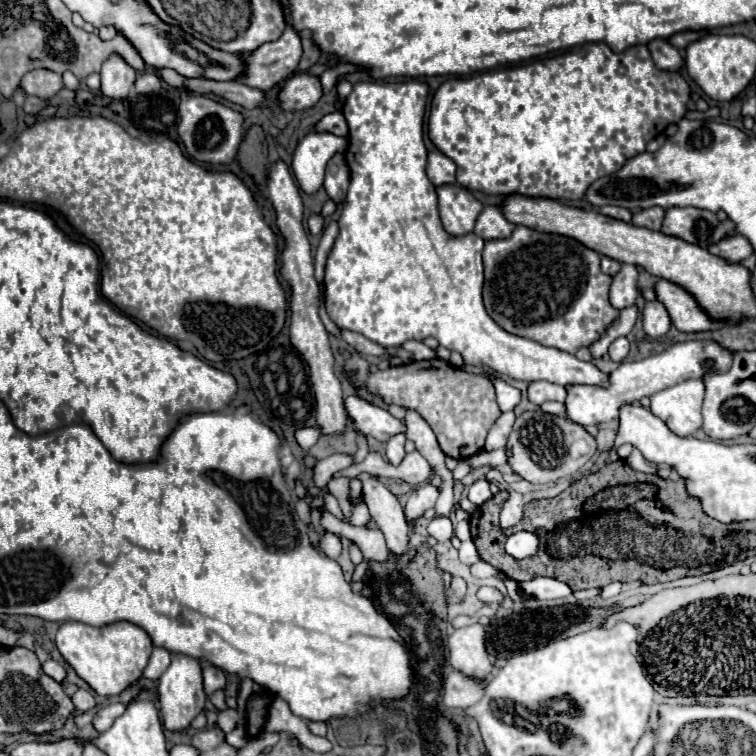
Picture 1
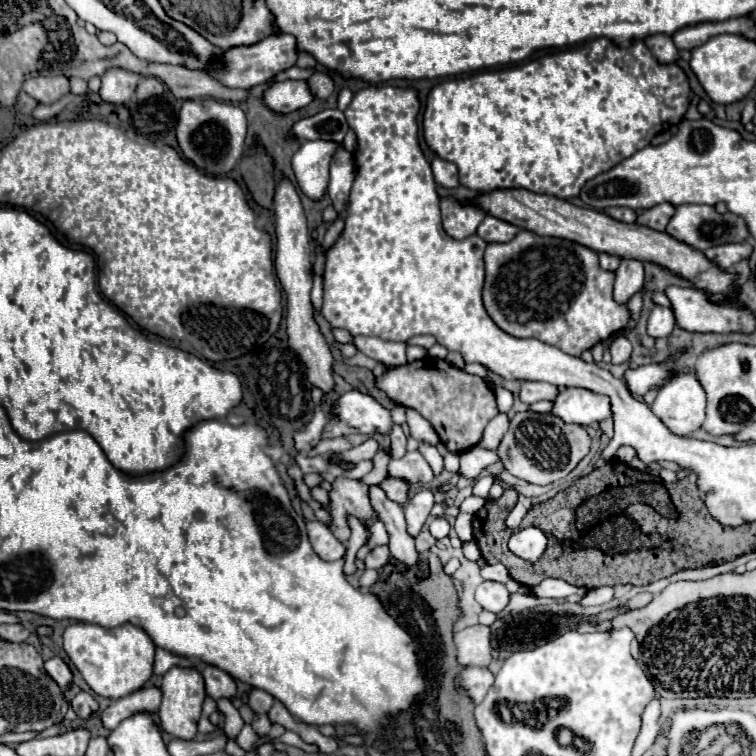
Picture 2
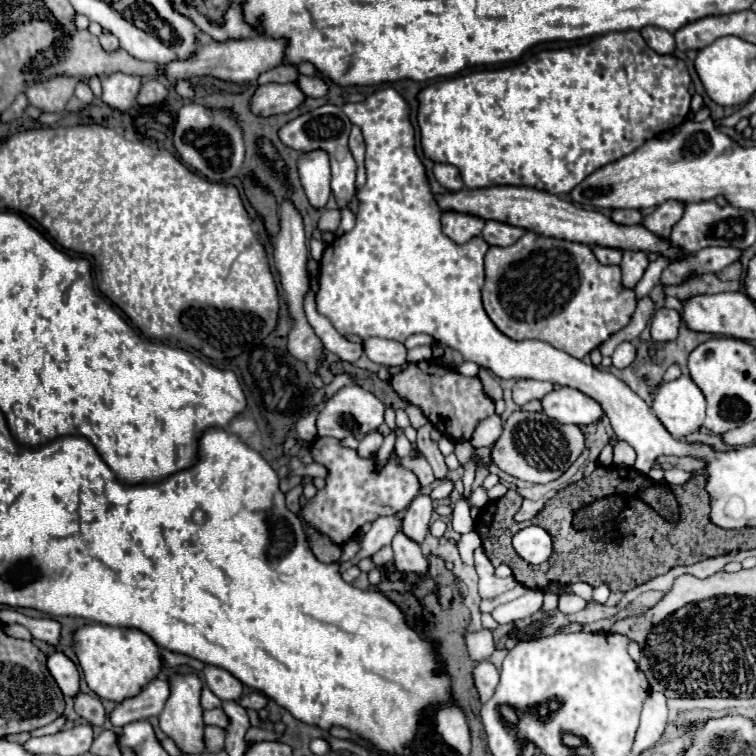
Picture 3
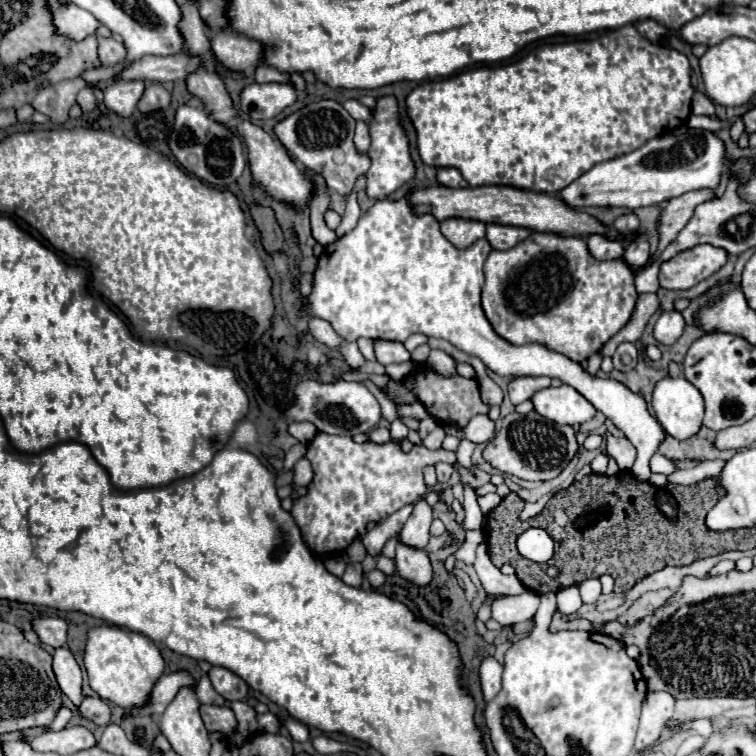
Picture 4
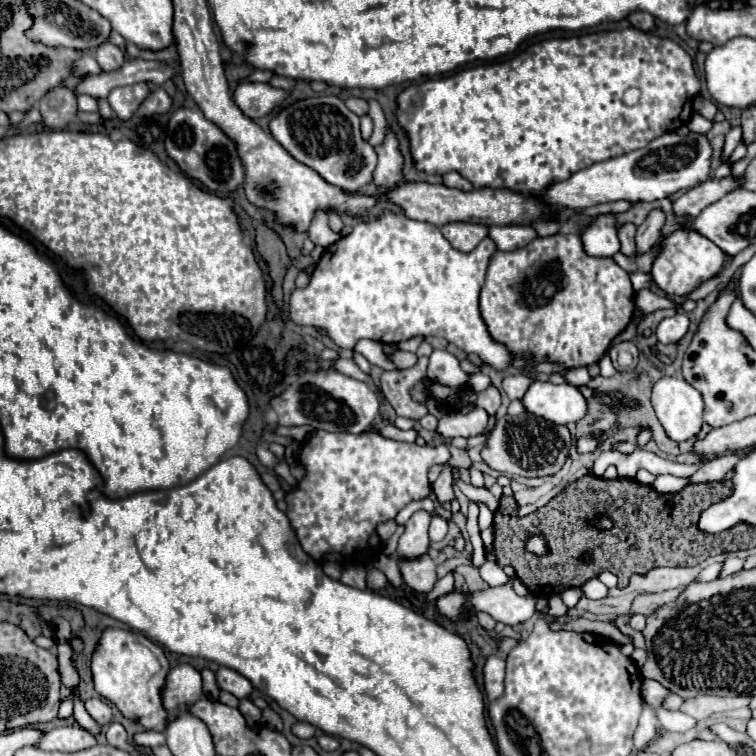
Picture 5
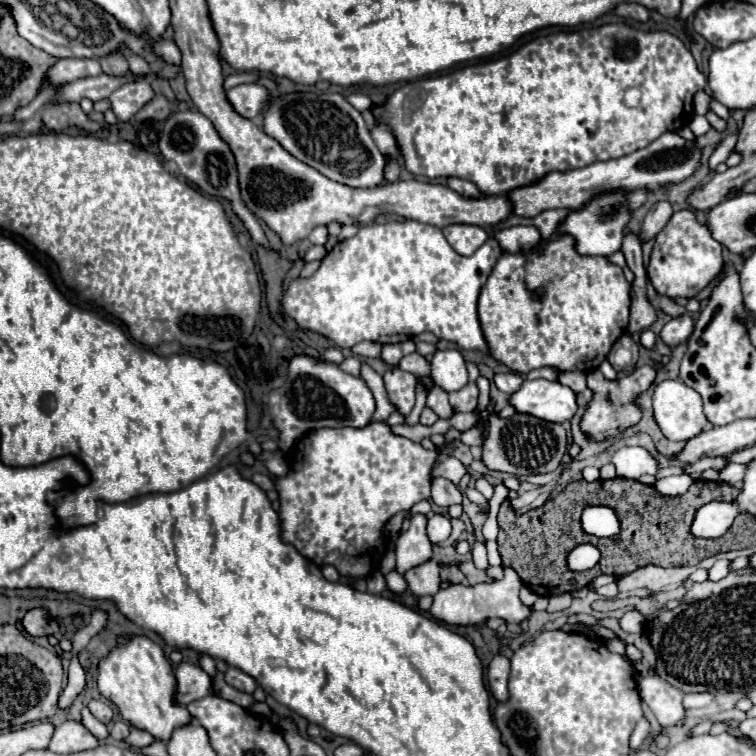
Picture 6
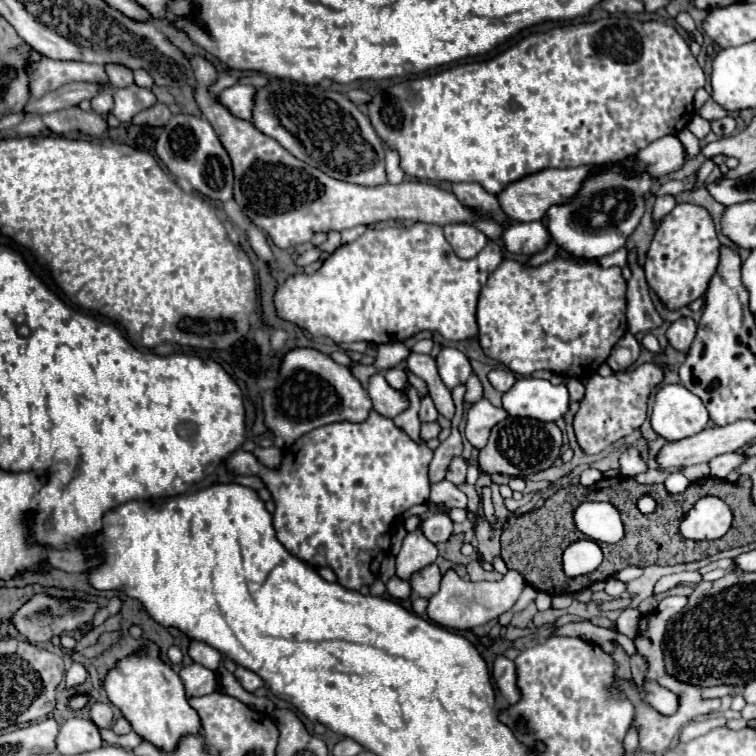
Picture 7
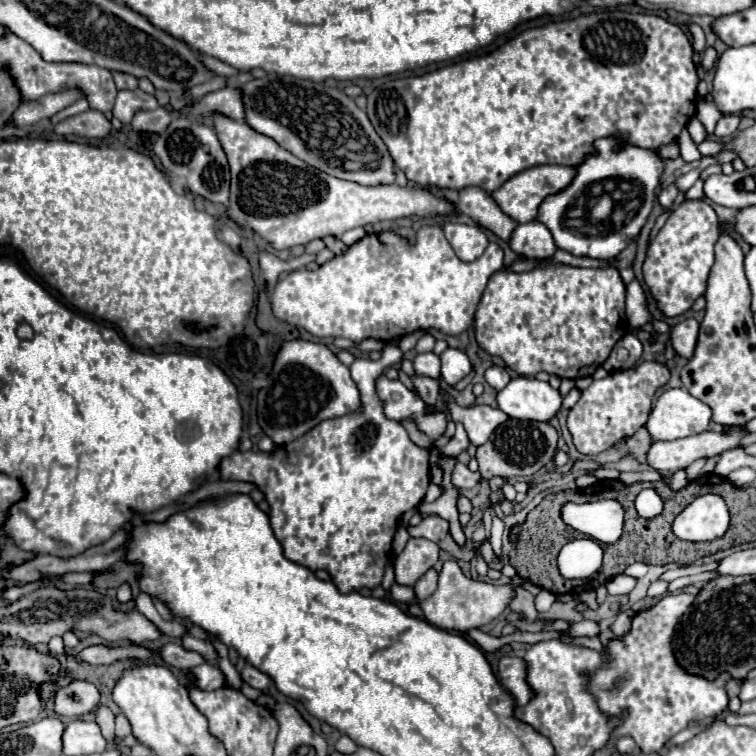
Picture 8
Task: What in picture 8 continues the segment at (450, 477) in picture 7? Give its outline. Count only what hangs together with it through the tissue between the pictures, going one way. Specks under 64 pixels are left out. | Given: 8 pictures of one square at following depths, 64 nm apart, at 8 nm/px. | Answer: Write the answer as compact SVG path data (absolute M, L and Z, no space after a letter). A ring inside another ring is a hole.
M456 464L454 472L452 472L452 482L458 486L458 488L474 488L482 482L482 474L480 472L472 472L466 464Z

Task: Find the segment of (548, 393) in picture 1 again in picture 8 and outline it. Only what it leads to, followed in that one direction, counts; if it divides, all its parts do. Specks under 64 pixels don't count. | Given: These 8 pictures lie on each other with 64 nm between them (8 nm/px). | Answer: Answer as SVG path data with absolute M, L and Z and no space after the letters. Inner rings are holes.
M500 366L488 368L484 376L486 376L486 382L488 382L492 388L496 388L496 390L504 388L504 386L508 384L508 380L510 380L510 374L506 372L506 368L500 368Z

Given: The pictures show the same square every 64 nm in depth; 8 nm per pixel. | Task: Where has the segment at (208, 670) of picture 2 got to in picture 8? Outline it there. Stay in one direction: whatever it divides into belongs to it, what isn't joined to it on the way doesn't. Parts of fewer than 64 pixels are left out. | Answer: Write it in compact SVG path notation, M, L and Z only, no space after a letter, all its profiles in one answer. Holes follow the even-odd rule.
M250 664L242 668L242 680L248 682L250 686L254 686L254 688L260 688L260 690L266 690L272 684L272 678L268 674L260 672L258 668L254 668Z

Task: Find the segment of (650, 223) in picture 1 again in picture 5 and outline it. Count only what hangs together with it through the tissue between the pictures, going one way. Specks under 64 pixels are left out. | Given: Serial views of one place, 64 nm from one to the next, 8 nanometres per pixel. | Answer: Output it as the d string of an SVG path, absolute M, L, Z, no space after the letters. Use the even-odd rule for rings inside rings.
M728 174L726 178L710 178L700 186L694 186L690 190L686 190L684 194L680 194L674 200L674 210L678 214L686 214L690 216L698 216L704 208L708 208L710 204L714 204L716 200L724 198L728 192L742 188L746 182L746 176L738 176L734 178L732 174ZM554 234L554 236L548 236L548 238L536 238L532 240L532 244L528 244L526 248L518 248L514 252L496 252L494 258L490 260L490 266L488 266L488 274L486 274L486 284L482 286L482 292L480 292L480 314L488 326L488 332L492 336L494 342L502 344L512 356L512 366L516 370L524 370L528 364L538 364L538 362L556 362L564 368L580 368L580 366L590 366L590 364L596 364L600 362L600 358L606 354L610 342L620 334L624 332L624 328L632 322L632 316L634 316L634 306L636 306L636 292L630 284L630 278L628 278L628 272L648 272L650 266L652 266L652 260L656 258L658 250L656 252L648 252L648 254L642 254L636 258L636 262L632 264L632 260L628 258L592 258L588 256L584 250L582 250L582 242L580 242L580 236L578 234ZM624 268L624 270L622 270ZM524 354L530 354L532 358L526 360Z

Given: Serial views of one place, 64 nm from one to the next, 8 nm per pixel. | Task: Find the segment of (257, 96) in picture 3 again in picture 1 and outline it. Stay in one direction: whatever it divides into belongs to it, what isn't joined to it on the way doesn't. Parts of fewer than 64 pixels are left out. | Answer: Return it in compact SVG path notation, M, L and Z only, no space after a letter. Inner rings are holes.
M294 74L292 78L284 80L284 86L278 90L280 108L286 112L296 112L314 106L322 96L322 86L316 76L308 74Z

